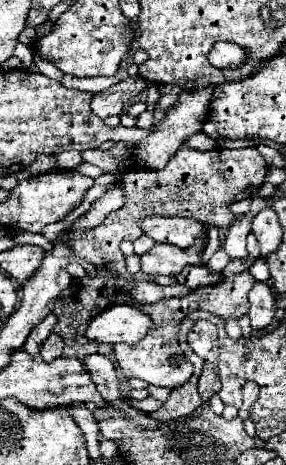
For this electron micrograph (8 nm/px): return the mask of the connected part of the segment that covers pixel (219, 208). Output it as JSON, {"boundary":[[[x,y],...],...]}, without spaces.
{"boundary":[[[125,141],[115,143],[113,149],[109,149],[108,151],[93,149],[81,153],[84,162],[100,167],[103,173],[111,173],[113,179],[119,179],[121,181],[119,185],[121,185],[121,189],[125,193],[125,205],[119,211],[111,211],[103,219],[103,223],[99,227],[85,229],[85,231],[75,231],[65,241],[69,245],[69,249],[79,259],[85,259],[85,261],[89,261],[89,263],[95,265],[97,275],[95,277],[85,275],[83,279],[73,280],[74,283],[68,287],[68,297],[65,299],[65,303],[57,301],[57,307],[53,309],[53,313],[57,315],[57,323],[55,323],[53,333],[57,333],[61,339],[67,333],[75,333],[75,339],[77,339],[79,327],[81,325],[89,325],[91,319],[97,317],[103,309],[107,309],[109,305],[115,305],[121,297],[133,299],[133,295],[129,291],[119,289],[119,285],[117,285],[117,279],[125,279],[125,281],[133,281],[135,279],[125,269],[125,255],[119,249],[119,245],[121,245],[121,241],[135,241],[139,237],[139,231],[141,231],[139,225],[143,223],[145,217],[149,217],[149,215],[165,215],[165,217],[179,215],[179,217],[195,217],[199,221],[207,221],[209,225],[217,225],[217,227],[229,227],[229,225],[235,223],[235,215],[231,213],[231,205],[235,201],[251,199],[253,195],[257,195],[259,187],[265,181],[265,175],[269,173],[269,165],[265,163],[265,159],[259,155],[259,151],[255,147],[241,147],[241,149],[221,149],[219,147],[219,149],[211,149],[211,151],[197,151],[197,149],[189,147],[189,145],[183,145],[183,149],[179,149],[179,153],[175,153],[169,159],[167,167],[165,169],[159,169],[159,171],[157,169],[147,169],[147,167],[141,167],[141,165],[135,165],[135,163],[129,165],[129,159],[133,157],[133,153],[135,153],[135,145],[133,143],[125,143]]]}

